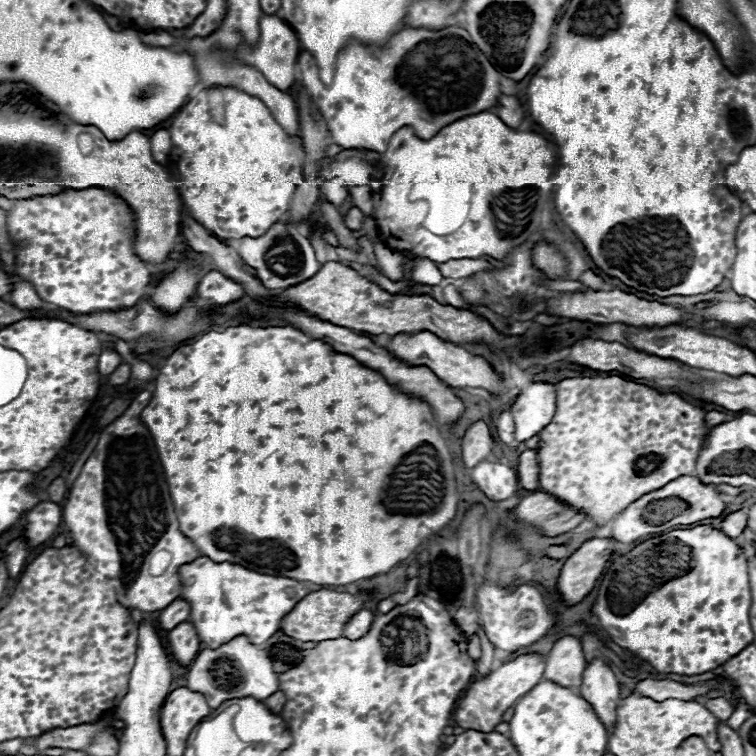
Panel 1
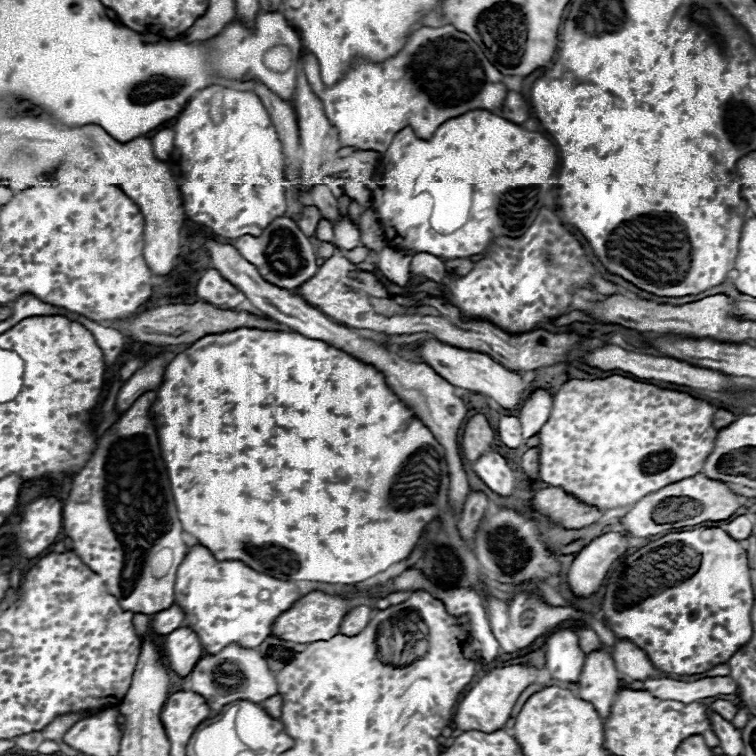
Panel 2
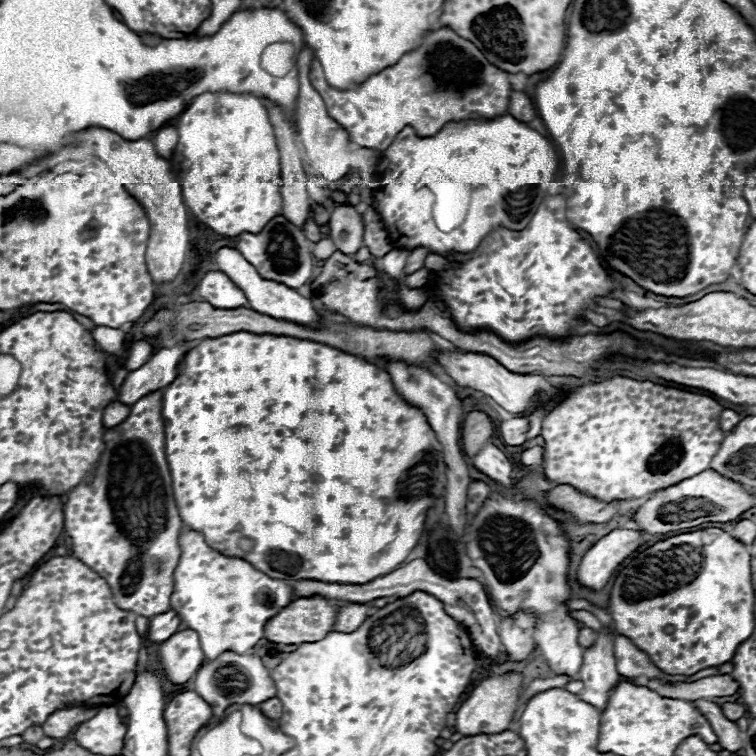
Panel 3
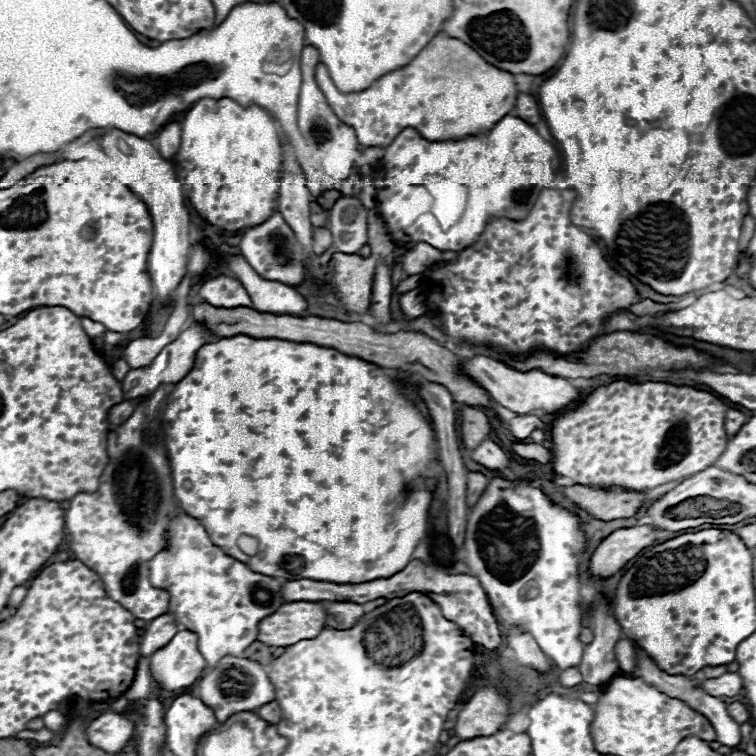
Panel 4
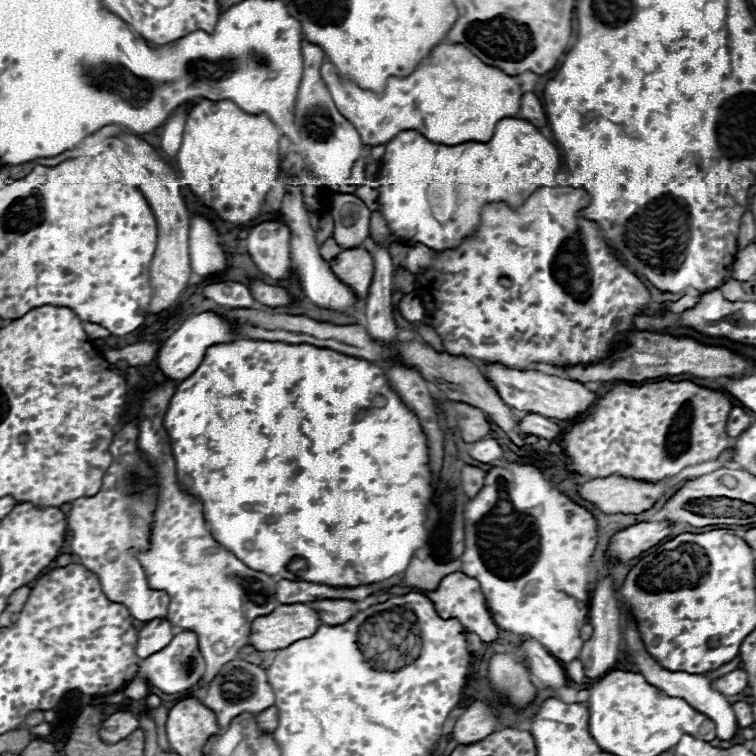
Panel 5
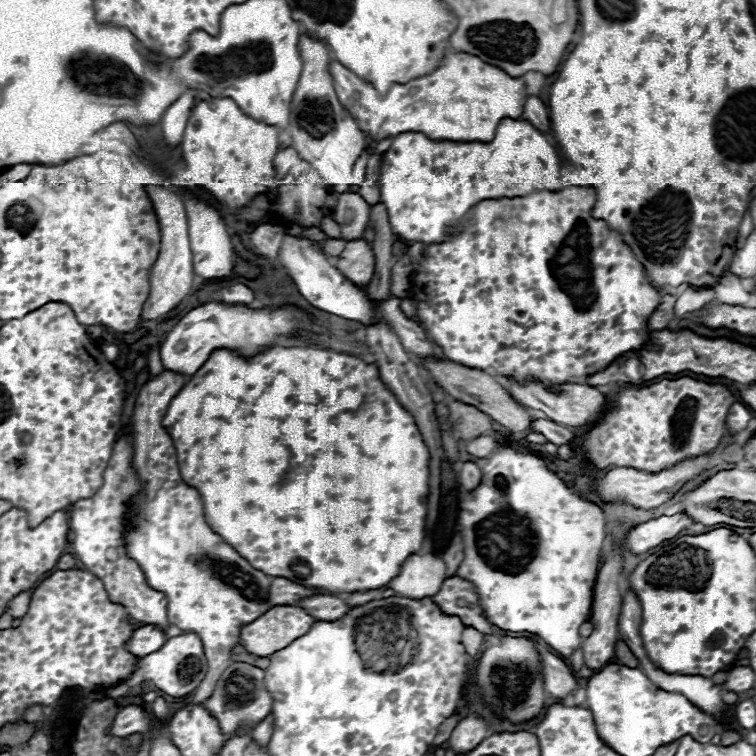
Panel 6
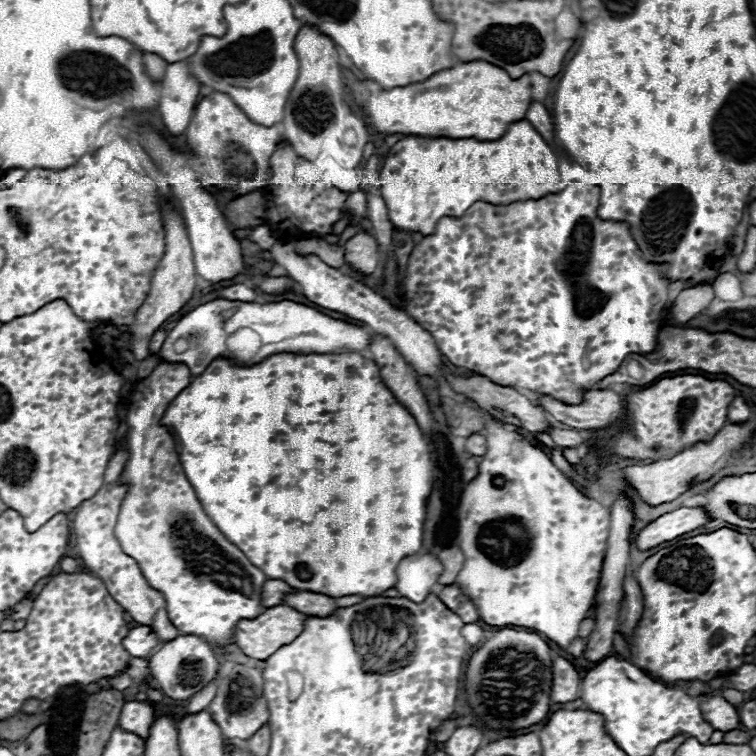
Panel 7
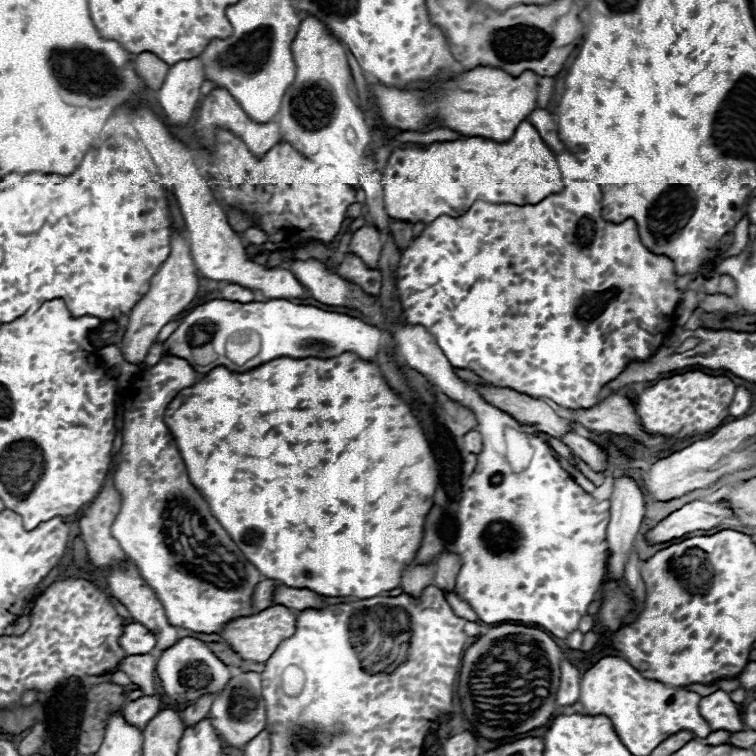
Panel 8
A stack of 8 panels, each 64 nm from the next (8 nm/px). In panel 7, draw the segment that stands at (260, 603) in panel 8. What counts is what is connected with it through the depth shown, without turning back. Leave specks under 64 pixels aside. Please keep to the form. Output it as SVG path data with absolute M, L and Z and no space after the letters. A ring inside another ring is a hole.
M268 580L264 582L264 590L262 590L262 606L264 608L272 608L276 604L280 604L282 596L288 594L288 592L296 592L294 588L290 588L286 582L282 580Z

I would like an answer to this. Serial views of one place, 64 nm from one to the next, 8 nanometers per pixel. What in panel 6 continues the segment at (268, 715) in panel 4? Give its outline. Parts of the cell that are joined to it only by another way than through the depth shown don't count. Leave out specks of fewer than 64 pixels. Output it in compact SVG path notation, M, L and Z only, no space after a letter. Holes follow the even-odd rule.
M272 714L266 716L252 732L252 740L258 742L260 746L266 746L270 742L270 736L272 736L272 730L274 730L274 722L272 722Z

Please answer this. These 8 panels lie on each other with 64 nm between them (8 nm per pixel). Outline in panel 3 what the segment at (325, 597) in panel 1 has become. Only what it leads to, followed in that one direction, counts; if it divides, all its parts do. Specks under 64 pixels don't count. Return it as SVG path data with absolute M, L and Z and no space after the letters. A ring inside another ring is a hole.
M320 596L298 598L284 606L276 618L268 620L264 638L276 644L316 642L332 630L336 608L336 604L330 606L328 600Z

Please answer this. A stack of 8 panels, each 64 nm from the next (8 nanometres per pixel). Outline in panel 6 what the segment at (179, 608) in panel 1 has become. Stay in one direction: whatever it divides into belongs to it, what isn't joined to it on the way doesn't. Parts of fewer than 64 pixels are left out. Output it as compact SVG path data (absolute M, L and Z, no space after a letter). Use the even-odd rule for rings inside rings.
M148 624L148 626L142 626L142 628L134 630L132 638L128 640L128 650L136 658L144 658L144 656L160 650L166 640L168 640L168 636L160 628Z

